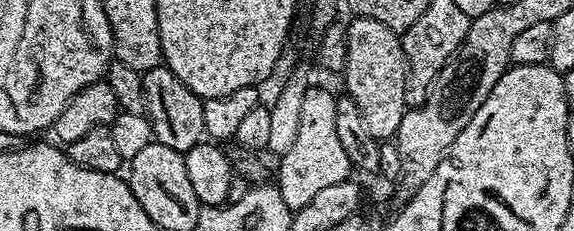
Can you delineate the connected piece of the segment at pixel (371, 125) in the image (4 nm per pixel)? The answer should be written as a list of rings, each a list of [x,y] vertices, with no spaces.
[[[364,16],[354,17],[346,25],[347,53],[341,79],[347,83],[346,95],[351,97],[361,112],[365,129],[378,142],[387,142],[401,126],[401,118],[408,110],[407,84],[409,69],[403,52],[400,33],[389,30],[385,22]]]

